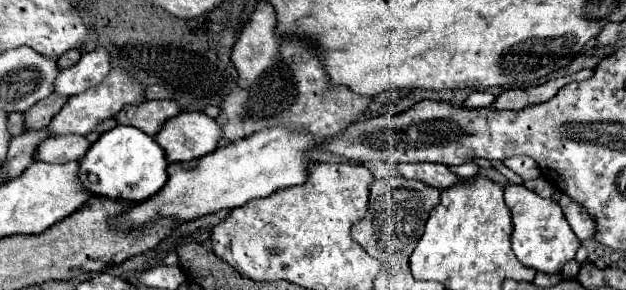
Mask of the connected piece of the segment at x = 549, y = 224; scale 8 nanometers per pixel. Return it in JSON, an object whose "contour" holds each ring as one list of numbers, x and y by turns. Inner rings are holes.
{"contour":[[515,184,505,188,505,202,513,212,515,230,513,230,511,242,519,262,547,274,561,272,561,268,575,258,579,240,573,234,563,210,559,210,559,204,555,200,541,198,539,194,527,190,525,186,515,186]]}

